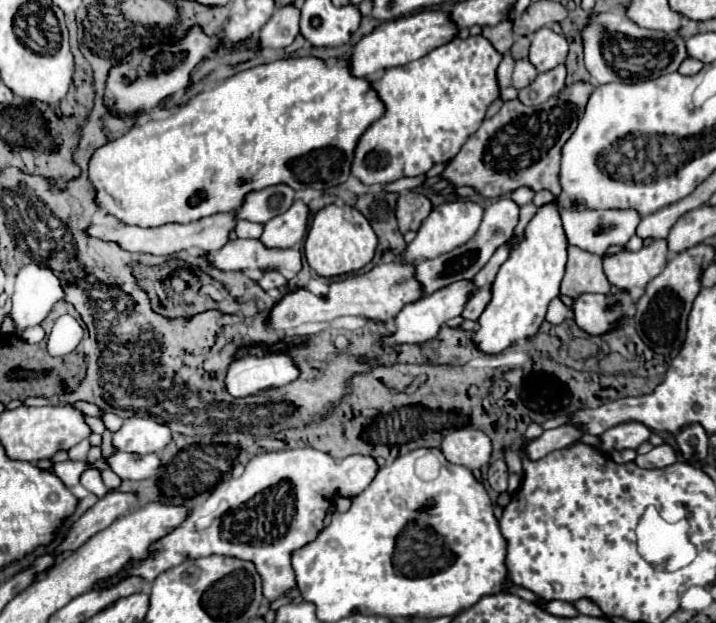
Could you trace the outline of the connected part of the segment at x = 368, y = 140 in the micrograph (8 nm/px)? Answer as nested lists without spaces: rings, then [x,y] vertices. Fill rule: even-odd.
[[[469,36],[467,40],[455,38],[415,62],[385,70],[381,78],[373,80],[373,88],[377,90],[387,110],[361,136],[351,168],[353,176],[357,176],[363,184],[389,184],[403,176],[421,176],[435,164],[451,160],[465,144],[465,140],[477,132],[485,118],[487,106],[499,98],[495,74],[501,60],[503,54],[497,52],[485,36]]]

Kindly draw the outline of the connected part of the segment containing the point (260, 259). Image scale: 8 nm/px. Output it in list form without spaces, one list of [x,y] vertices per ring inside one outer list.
[[[229,240],[225,248],[207,254],[209,262],[221,270],[255,270],[269,272],[287,268],[301,270],[301,252],[295,248],[267,248],[261,240]]]

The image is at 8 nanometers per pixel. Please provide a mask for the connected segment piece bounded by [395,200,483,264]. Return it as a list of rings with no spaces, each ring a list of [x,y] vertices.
[[[455,200],[455,202],[445,202],[441,206],[437,206],[421,224],[421,228],[417,230],[417,238],[407,244],[405,252],[401,256],[397,256],[395,260],[401,260],[405,264],[417,264],[419,260],[429,260],[429,258],[437,258],[445,252],[451,252],[455,248],[459,248],[461,244],[465,244],[479,228],[483,218],[483,208],[471,200]]]

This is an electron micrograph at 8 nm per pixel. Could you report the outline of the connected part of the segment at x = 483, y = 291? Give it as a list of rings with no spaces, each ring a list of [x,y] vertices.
[[[479,288],[467,302],[461,316],[465,320],[477,320],[477,316],[481,316],[481,312],[485,310],[485,304],[489,304],[489,288]]]

